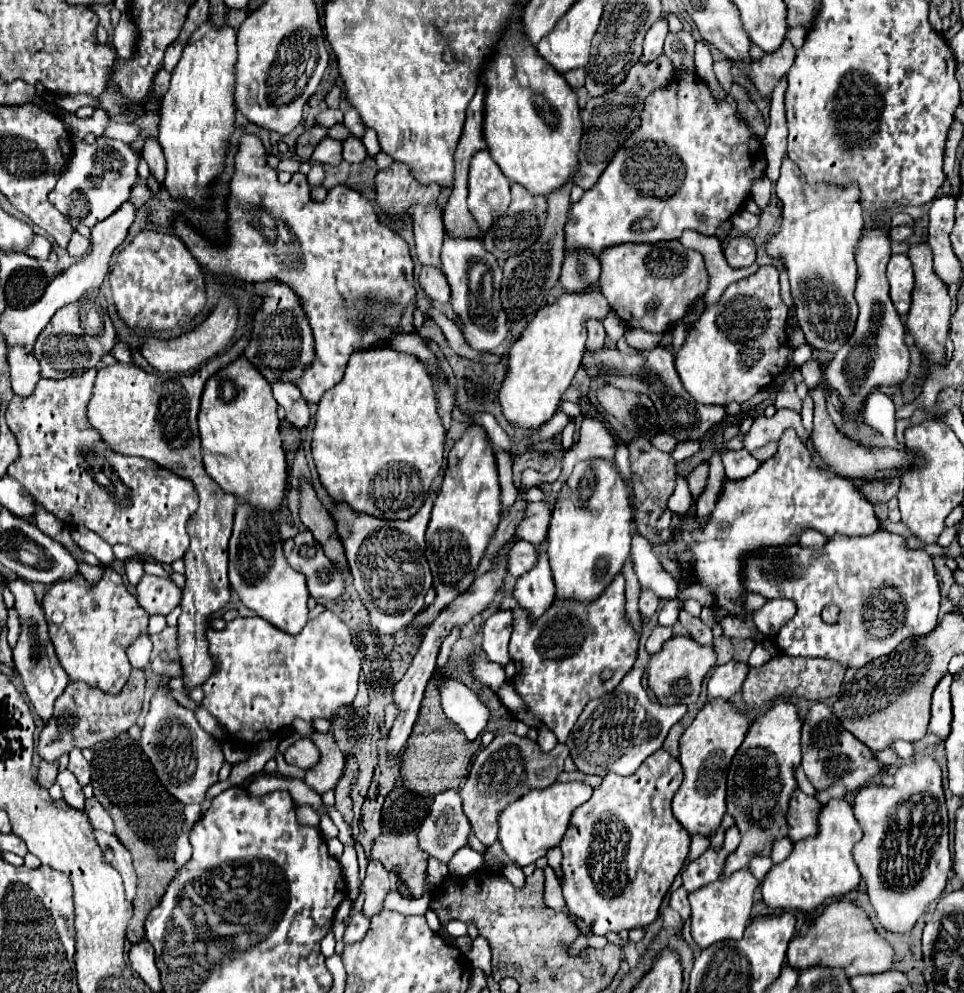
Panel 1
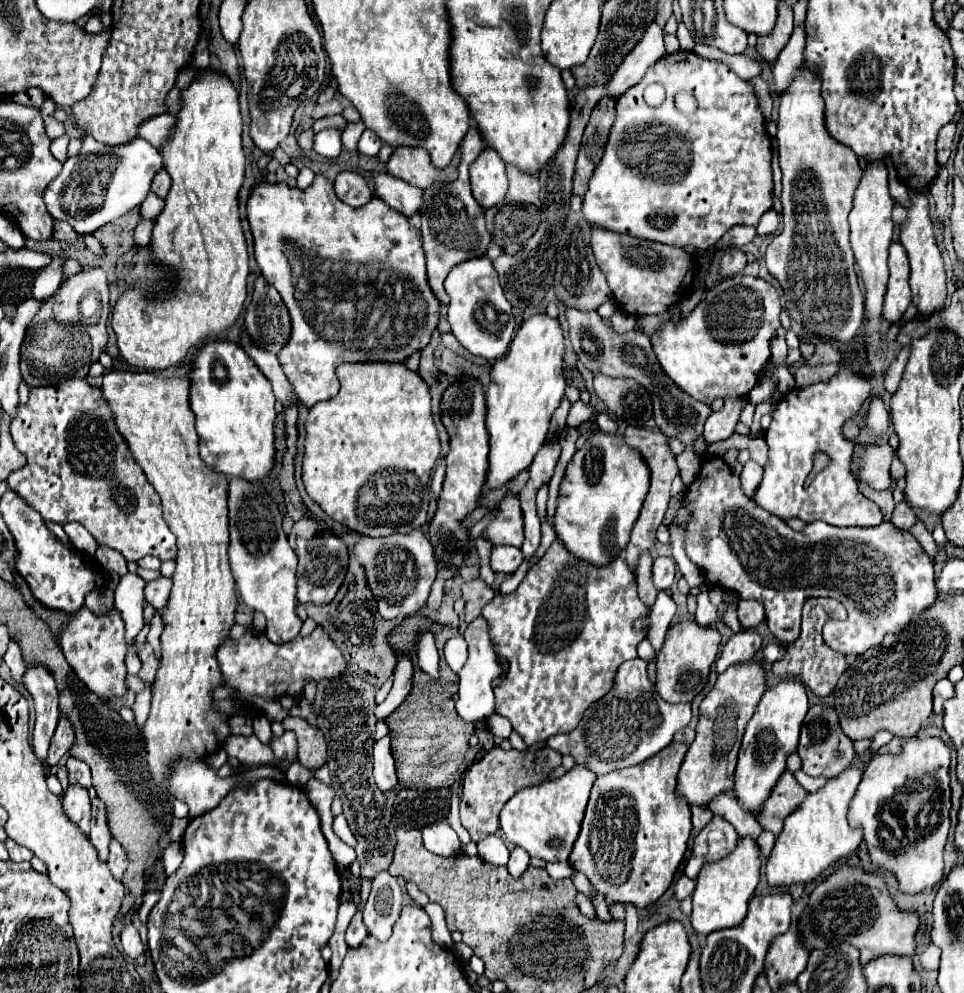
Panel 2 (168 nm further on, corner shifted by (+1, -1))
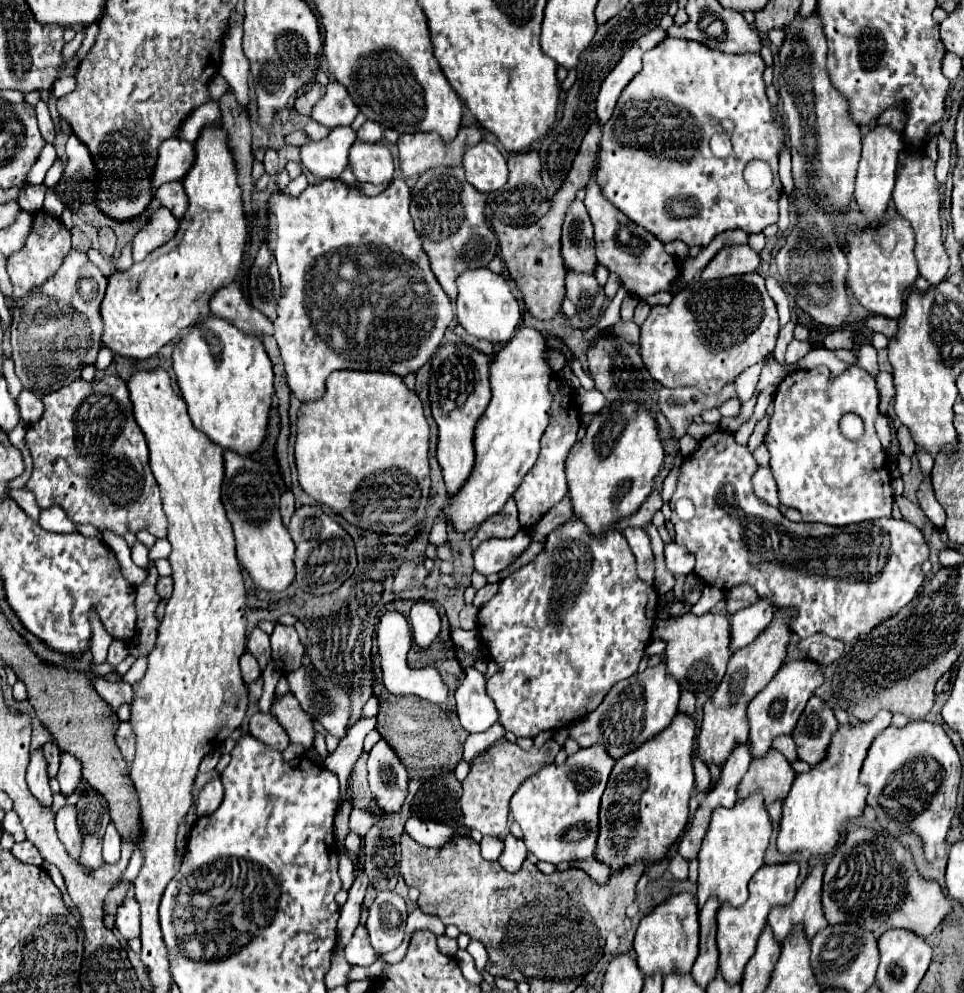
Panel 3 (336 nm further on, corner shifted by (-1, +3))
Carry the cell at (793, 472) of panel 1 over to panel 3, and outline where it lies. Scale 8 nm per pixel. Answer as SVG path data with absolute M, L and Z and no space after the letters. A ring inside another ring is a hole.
M818 365L808 371L798 369L794 373L788 373L776 389L774 415L770 419L768 433L764 437L764 443L770 451L770 469L778 485L780 505L798 509L804 521L820 521L828 525L850 525L890 517L892 513L890 463L874 431L874 421L878 413L880 411L878 411L876 381L860 367L848 367L834 379L830 379L830 371L826 365ZM848 411L864 419L866 433L862 435L860 441L846 439L838 429L840 417Z

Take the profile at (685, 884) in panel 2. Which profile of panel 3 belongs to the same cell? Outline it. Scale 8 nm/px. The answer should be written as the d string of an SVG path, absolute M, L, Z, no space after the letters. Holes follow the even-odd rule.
M680 855L670 859L670 867L668 869L674 875L674 879L678 879L678 881L684 881L688 877L688 861L684 857L680 857Z

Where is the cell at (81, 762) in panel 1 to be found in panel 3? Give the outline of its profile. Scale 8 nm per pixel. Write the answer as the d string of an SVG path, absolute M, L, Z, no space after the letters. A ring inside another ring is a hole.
M62 753L60 769L58 769L56 777L60 781L60 791L68 797L78 787L78 783L82 781L82 763L74 755Z

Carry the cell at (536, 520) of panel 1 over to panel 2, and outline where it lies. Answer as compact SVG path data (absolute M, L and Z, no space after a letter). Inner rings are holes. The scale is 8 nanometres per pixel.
M506 491L496 517L484 529L482 537L490 543L506 543L514 547L522 547L524 531L522 531L522 509L518 507L518 497L512 491Z

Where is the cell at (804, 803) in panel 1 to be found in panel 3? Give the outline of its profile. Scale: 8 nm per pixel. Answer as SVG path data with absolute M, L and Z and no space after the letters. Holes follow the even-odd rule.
M772 749L764 759L752 759L748 773L746 773L744 779L740 781L738 797L744 799L744 797L748 797L748 795L758 793L758 795L764 797L764 807L768 809L772 803L776 803L776 801L784 801L784 799L786 799L786 795L788 795L788 791L790 791L794 779L796 779L796 771L792 769L790 761L788 761L780 751Z

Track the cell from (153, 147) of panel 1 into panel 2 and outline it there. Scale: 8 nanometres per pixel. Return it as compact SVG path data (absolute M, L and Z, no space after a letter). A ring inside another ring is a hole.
M160 171L156 177L154 177L154 183L152 183L152 191L160 197L160 199L166 199L168 197L168 191L170 191L170 185L172 185L172 179L166 171Z

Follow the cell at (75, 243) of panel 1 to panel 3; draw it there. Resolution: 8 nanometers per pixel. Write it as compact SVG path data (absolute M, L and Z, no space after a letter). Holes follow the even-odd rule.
M104 227L104 229L100 229L98 239L100 239L100 253L106 255L106 257L112 257L114 249L116 249L116 235L114 235L114 231Z

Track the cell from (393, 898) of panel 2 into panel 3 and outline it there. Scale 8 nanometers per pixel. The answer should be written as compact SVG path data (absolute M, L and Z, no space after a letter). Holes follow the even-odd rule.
M384 889L376 895L366 921L370 943L376 953L394 951L402 943L406 917L406 901L398 893Z

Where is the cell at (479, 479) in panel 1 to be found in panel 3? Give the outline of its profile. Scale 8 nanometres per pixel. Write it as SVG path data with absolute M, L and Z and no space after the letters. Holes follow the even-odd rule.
M442 345L432 359L430 375L430 401L432 415L438 423L438 463L444 473L444 483L448 495L466 483L474 467L474 429L482 413L490 403L490 385L488 385L488 363L490 357L476 351L470 345Z

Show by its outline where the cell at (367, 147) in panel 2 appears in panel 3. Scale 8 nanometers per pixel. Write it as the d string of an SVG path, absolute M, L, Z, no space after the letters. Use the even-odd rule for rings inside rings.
M366 121L358 131L356 137L364 143L380 143L382 141L382 127L374 121Z

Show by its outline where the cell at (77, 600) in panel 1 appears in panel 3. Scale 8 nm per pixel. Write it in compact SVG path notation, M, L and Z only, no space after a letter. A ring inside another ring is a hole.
M86 671L94 689L102 695L102 699L116 711L122 703L132 703L134 689L130 683L110 683L104 677L92 677L92 671Z

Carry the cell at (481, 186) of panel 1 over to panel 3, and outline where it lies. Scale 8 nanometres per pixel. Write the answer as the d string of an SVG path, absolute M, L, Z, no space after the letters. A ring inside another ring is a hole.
M480 141L464 151L466 179L480 191L492 193L504 187L508 181L508 165L502 151L488 141Z

